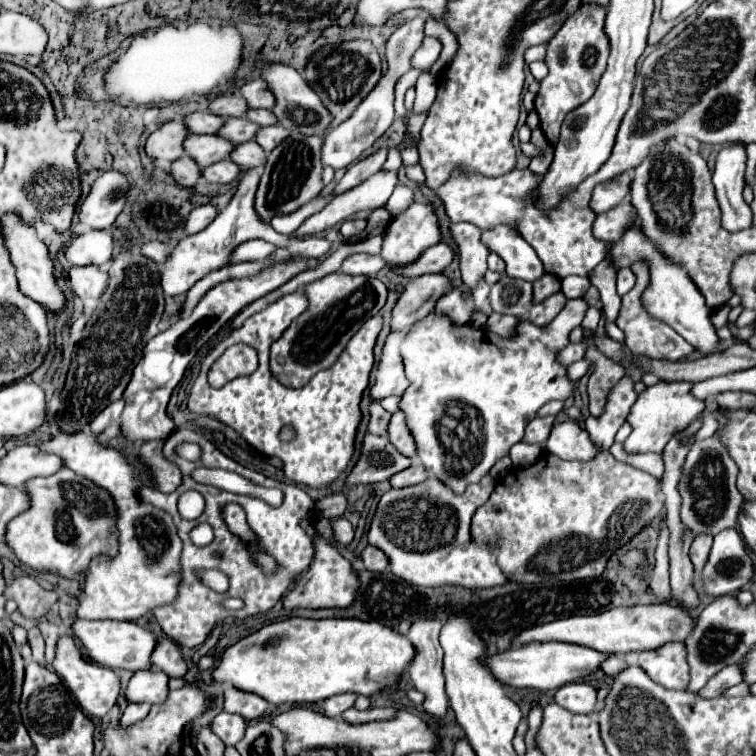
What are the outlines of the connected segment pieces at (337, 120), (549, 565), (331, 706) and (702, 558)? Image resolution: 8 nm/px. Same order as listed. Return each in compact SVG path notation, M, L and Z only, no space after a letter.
M345 40L331 48L319 48L311 60L307 60L303 78L307 84L311 84L317 96L323 100L323 106L331 112L333 120L329 130L333 130L347 120L359 102L375 88L377 80L381 78L381 58L369 40Z
M543 452L539 456L539 460L527 468L519 468L519 470L513 470L513 472L507 472L501 480L497 480L495 484L495 490L493 494L489 496L489 500L477 508L475 516L473 516L473 524L471 524L471 536L475 540L481 540L485 544L499 544L499 548L495 550L495 558L497 558L497 564L501 566L501 570L505 572L505 576L509 580L515 580L515 582L527 582L527 584L537 584L537 582L543 582L543 580L579 580L579 578L597 578L603 574L609 558L621 550L633 536L637 536L645 526L651 524L651 520L655 520L657 516L661 516L665 504L661 500L661 492L659 492L659 480L653 478L651 474L647 472L641 472L637 468L631 468L627 464L621 464L617 462L609 452L599 452L597 458L589 460L589 462L567 462L567 460L561 460L557 456L551 456L551 452Z
M337 694L337 696L331 696L327 700L323 700L323 704L319 704L323 708L323 714L329 716L329 718L339 718L343 710L351 708L353 702L355 702L357 694Z
M695 536L695 540L693 540L693 546L691 546L691 562L693 562L697 574L701 572L701 568L707 562L711 544L713 544L713 536Z

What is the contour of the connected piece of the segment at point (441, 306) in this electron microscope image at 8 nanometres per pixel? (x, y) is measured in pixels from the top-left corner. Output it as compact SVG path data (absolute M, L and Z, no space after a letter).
M463 286L459 288L453 288L449 294L445 294L437 306L435 306L435 312L439 316L447 316L451 318L451 324L467 324L469 322L469 316L471 316L471 310L463 310L463 298L461 298L461 292L463 292Z

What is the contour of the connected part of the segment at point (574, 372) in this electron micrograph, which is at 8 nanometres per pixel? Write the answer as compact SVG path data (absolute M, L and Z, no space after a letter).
M579 360L579 362L571 364L571 366L567 368L567 376L569 376L569 380L571 380L571 382L577 382L581 376L585 376L587 368L589 368L589 362L587 362L587 360Z

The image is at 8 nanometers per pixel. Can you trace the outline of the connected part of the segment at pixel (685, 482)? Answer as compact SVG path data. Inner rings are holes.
M715 436L693 442L683 466L683 478L679 482L679 492L683 498L681 520L689 530L693 530L693 534L715 536L723 528L735 526L739 508L743 504L743 496L735 486L737 472L739 470L735 462L731 460L727 450L721 446L721 442Z

